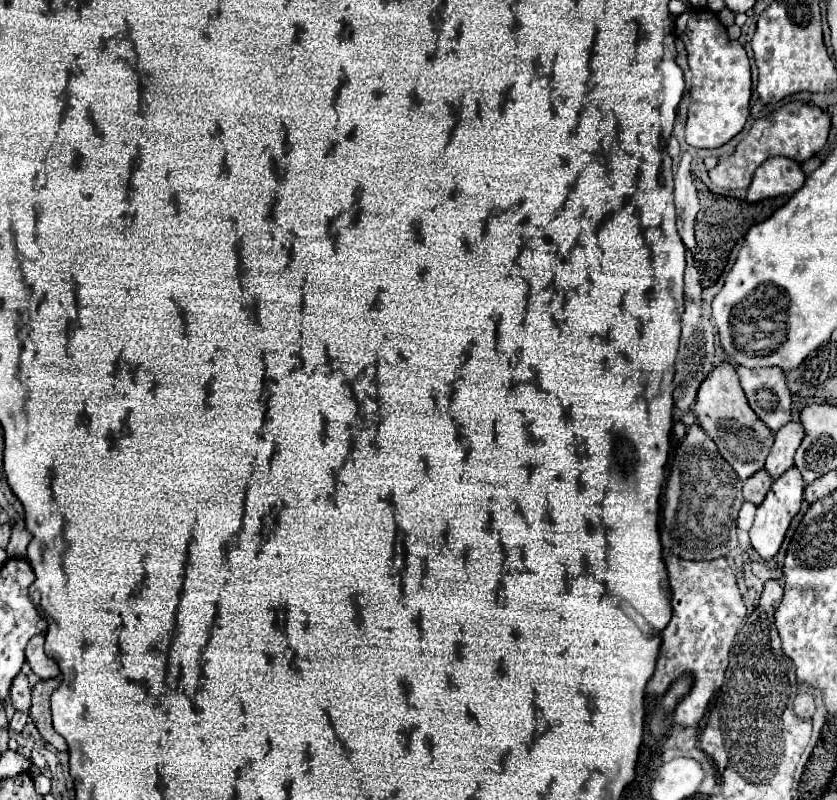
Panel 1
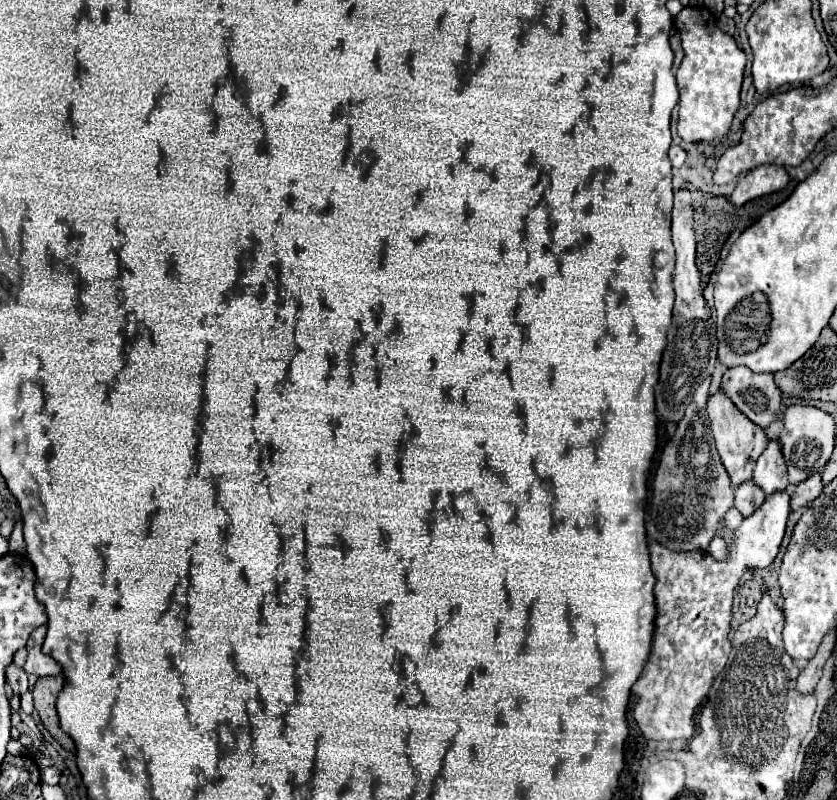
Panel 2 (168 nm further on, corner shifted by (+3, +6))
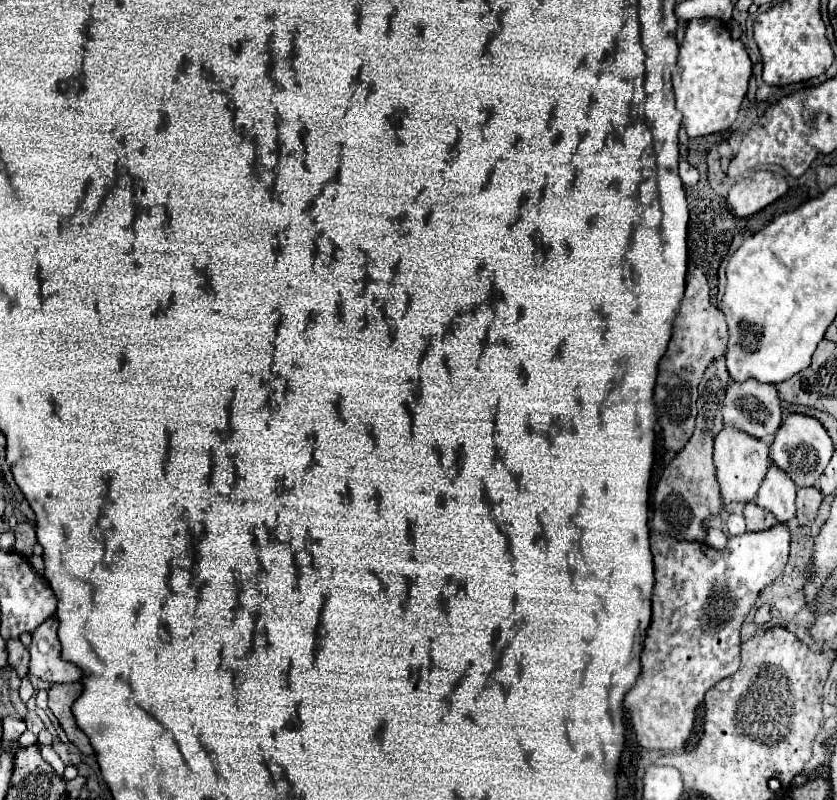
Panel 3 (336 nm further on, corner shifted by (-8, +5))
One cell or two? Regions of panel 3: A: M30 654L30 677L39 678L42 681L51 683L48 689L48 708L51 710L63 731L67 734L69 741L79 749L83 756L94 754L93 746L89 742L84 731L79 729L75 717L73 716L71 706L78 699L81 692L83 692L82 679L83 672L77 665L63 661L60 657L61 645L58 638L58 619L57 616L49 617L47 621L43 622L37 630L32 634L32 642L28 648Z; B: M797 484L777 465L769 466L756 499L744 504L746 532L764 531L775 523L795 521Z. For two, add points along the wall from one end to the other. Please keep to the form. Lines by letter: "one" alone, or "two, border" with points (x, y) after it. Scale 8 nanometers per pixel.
A: two, border (79, 681), (55, 682), (52, 684)
B: two, border (754, 501), (770, 510), (778, 521)

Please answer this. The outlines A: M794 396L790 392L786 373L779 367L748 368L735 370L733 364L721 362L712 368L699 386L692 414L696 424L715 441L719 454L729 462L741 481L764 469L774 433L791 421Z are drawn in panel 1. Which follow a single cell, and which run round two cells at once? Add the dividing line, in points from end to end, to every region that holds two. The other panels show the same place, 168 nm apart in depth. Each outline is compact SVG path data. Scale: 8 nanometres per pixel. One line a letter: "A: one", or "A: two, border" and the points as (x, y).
A: two, border (737, 369), (736, 373), (739, 383), (744, 391), (748, 405), (774, 432)

